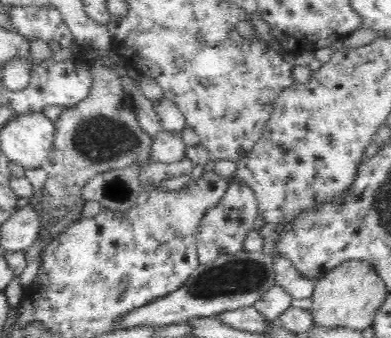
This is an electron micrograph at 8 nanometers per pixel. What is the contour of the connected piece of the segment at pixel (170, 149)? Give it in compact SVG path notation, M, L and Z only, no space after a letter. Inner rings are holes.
M162 130L150 143L150 153L146 161L153 164L177 164L184 159L187 145L179 133L168 133Z

